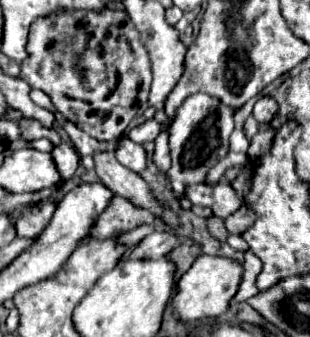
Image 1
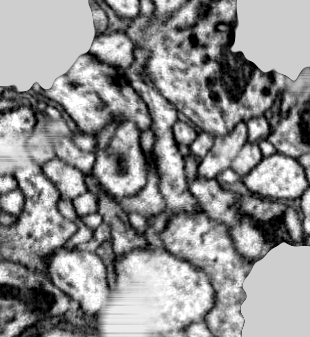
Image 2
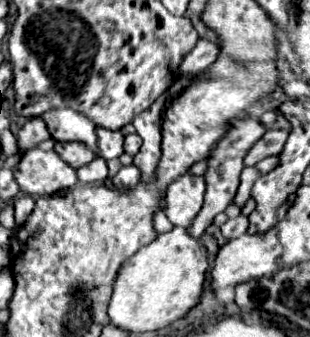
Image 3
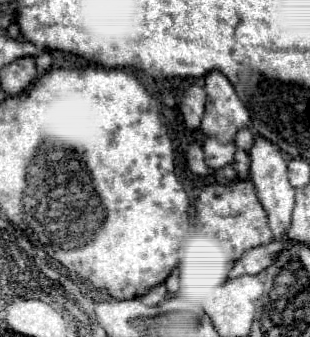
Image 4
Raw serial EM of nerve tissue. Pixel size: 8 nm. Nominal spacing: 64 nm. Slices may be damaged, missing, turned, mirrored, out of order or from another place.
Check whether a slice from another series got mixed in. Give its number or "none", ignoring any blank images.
4

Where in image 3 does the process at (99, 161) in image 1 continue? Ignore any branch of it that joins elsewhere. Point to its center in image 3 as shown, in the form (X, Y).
(69, 127)

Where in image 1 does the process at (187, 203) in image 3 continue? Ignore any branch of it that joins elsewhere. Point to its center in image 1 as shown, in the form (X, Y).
(200, 135)

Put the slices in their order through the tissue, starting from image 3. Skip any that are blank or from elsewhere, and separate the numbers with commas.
3, 2, 1

